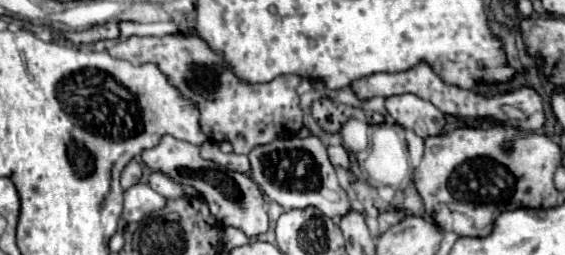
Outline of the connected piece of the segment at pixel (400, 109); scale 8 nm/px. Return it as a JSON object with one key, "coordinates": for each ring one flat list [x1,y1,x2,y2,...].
{"coordinates":[[413,93,387,97,385,107,399,125,403,125,405,129,413,129,423,139,439,135,445,127,445,115,435,105]]}

